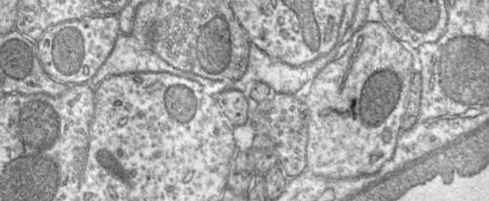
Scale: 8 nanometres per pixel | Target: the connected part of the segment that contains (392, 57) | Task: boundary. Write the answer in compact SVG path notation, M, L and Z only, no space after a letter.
M364 22L360 29L354 33L349 46L341 56L327 64L301 96L301 101L307 112L306 170L328 179L355 178L377 172L393 154L397 138L401 133L400 124L407 106L413 74L411 48L398 41L383 22Z

